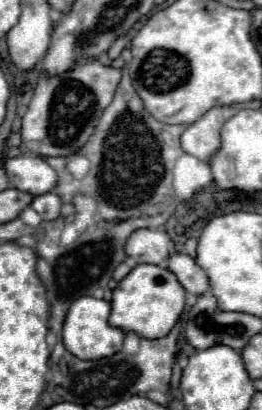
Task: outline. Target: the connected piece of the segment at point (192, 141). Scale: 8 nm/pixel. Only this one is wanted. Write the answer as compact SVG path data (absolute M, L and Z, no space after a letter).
M227 107L209 109L199 121L191 123L181 135L181 147L185 153L209 161L209 157L219 149L219 131L227 121Z

